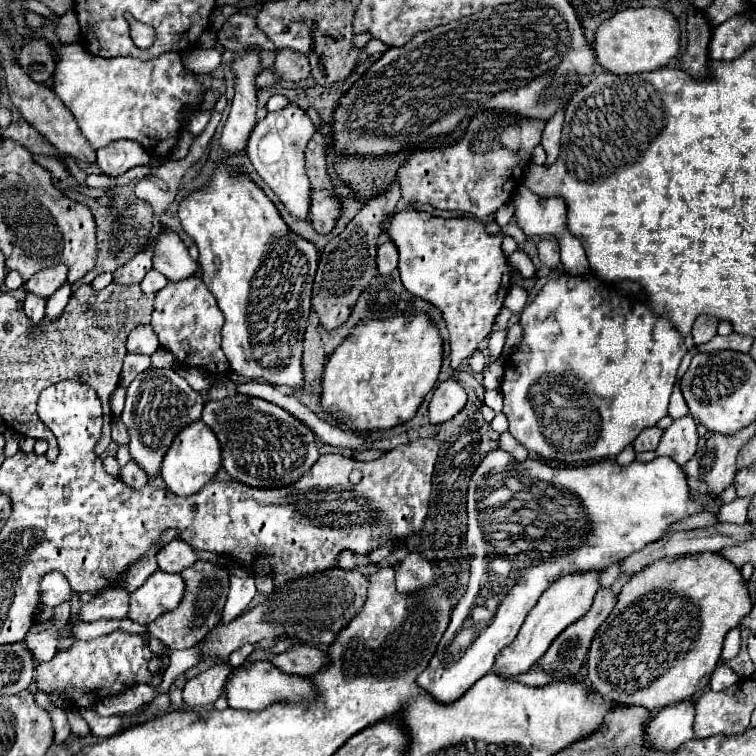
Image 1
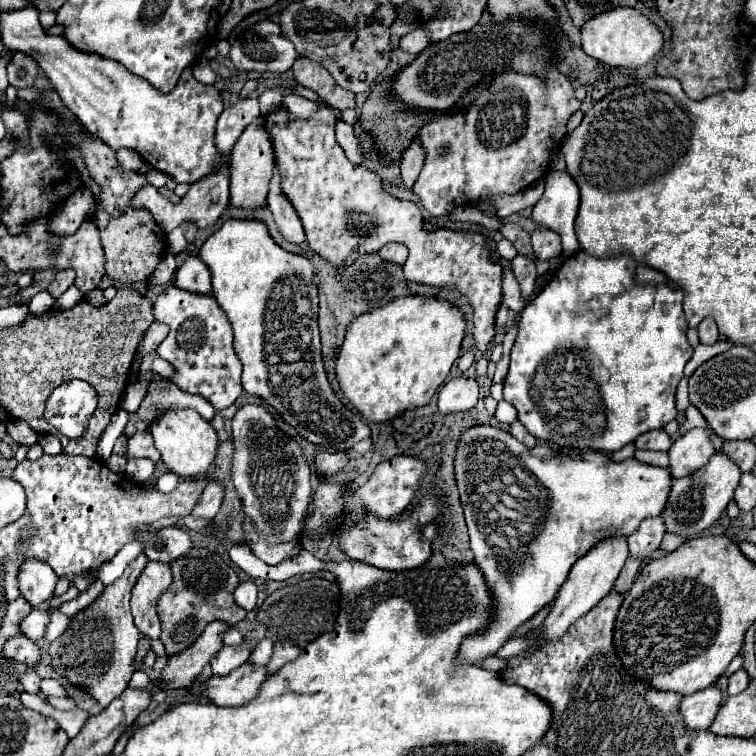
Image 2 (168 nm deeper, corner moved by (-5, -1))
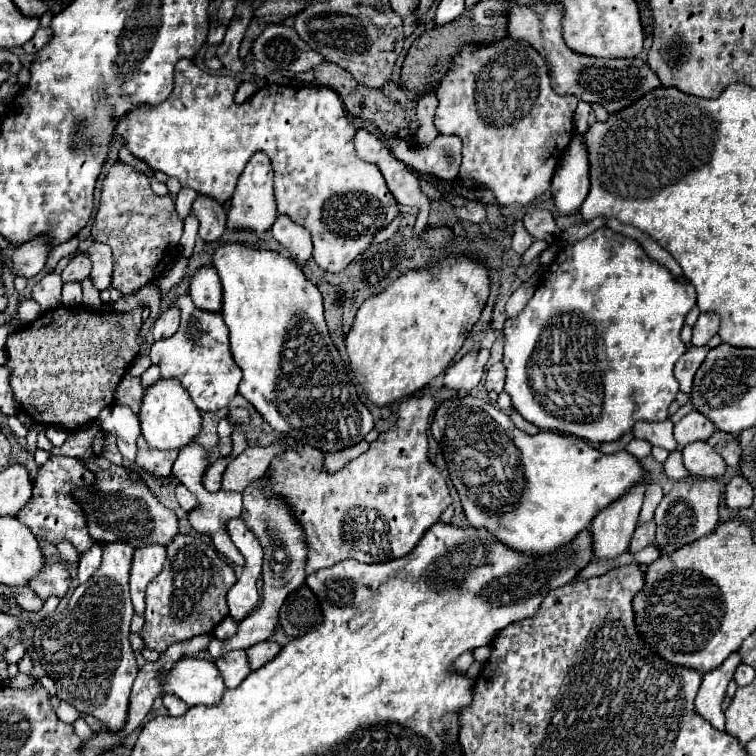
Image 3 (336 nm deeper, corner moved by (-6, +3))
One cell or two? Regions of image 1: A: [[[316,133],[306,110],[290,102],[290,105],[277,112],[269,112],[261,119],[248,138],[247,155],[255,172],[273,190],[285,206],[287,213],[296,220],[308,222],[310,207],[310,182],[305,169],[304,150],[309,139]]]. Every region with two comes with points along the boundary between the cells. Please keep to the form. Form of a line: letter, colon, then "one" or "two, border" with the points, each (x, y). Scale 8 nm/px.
A: one

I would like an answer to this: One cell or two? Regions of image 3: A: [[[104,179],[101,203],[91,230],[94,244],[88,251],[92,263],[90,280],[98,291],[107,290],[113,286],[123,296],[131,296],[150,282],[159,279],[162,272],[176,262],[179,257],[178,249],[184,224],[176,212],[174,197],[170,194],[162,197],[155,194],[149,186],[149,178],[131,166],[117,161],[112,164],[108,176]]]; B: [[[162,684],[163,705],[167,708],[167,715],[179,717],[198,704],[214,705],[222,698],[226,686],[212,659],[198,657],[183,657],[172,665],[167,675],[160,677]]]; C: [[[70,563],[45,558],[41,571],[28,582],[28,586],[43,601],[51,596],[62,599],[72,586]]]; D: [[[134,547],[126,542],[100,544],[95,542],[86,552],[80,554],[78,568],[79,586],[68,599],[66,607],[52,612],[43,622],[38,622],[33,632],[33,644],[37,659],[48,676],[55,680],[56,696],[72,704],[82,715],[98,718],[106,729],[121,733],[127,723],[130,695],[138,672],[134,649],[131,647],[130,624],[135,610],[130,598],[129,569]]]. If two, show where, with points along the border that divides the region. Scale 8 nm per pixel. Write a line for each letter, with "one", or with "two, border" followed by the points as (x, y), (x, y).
A: two, border (94, 242), (99, 241), (106, 244), (111, 251), (113, 259), (112, 285)
B: two, border (162, 695), (176, 695), (189, 707)
C: one
D: two, border (102, 544), (100, 563), (96, 570), (83, 583), (80, 583)

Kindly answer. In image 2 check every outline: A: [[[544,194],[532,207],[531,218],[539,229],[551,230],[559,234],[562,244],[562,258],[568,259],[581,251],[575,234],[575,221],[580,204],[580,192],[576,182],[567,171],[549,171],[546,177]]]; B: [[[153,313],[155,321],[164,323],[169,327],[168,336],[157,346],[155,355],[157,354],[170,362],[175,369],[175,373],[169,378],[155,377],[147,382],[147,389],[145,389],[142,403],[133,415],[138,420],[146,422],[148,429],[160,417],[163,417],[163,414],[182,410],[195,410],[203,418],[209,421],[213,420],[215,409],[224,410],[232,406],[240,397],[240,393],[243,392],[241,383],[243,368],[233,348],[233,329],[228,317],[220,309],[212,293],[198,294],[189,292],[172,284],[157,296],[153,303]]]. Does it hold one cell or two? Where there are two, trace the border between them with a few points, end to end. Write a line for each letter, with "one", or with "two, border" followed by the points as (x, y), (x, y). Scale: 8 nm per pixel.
A: one
B: two, border (172, 377), (172, 380), (181, 389), (190, 393), (200, 393), (215, 408)

